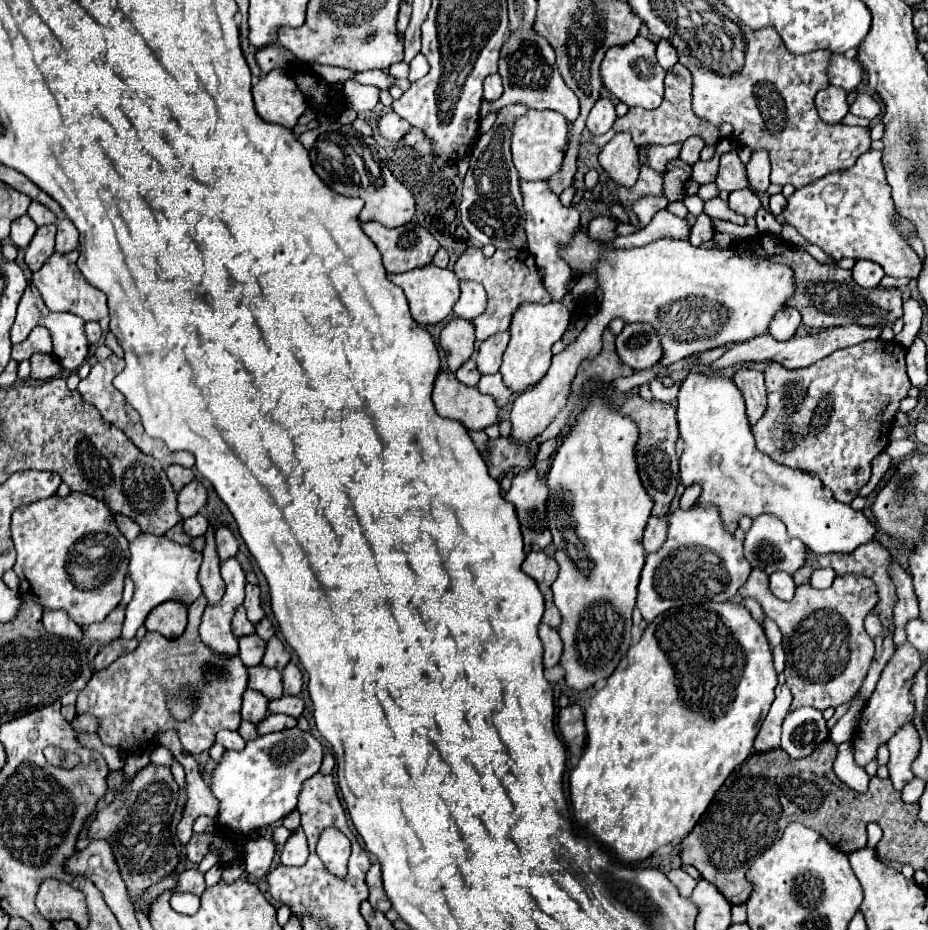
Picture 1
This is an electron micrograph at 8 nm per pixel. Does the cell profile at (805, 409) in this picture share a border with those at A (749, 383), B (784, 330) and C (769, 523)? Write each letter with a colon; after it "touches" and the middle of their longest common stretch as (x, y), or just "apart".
A: touches (767, 400)
B: apart
C: apart

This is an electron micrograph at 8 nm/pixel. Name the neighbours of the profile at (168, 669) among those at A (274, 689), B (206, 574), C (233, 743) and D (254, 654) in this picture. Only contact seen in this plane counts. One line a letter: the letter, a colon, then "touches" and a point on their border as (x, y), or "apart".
A: touches (248, 677)
B: touches (205, 597)
C: touches (224, 729)
D: touches (242, 661)

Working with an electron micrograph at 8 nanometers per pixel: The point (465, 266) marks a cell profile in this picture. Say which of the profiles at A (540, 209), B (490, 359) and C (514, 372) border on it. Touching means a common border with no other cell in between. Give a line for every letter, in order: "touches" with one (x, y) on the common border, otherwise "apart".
A: touches (533, 257)
B: touches (494, 334)
C: touches (525, 302)

